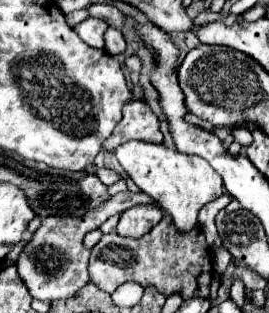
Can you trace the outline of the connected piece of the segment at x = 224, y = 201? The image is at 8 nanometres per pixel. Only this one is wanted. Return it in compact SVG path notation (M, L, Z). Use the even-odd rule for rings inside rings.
M219 196L215 200L211 200L203 210L199 210L199 224L201 224L201 230L205 232L205 238L207 238L207 244L211 244L211 248L219 248L221 246L221 239L217 232L215 225L215 216L217 212L227 206L231 200L231 196Z

